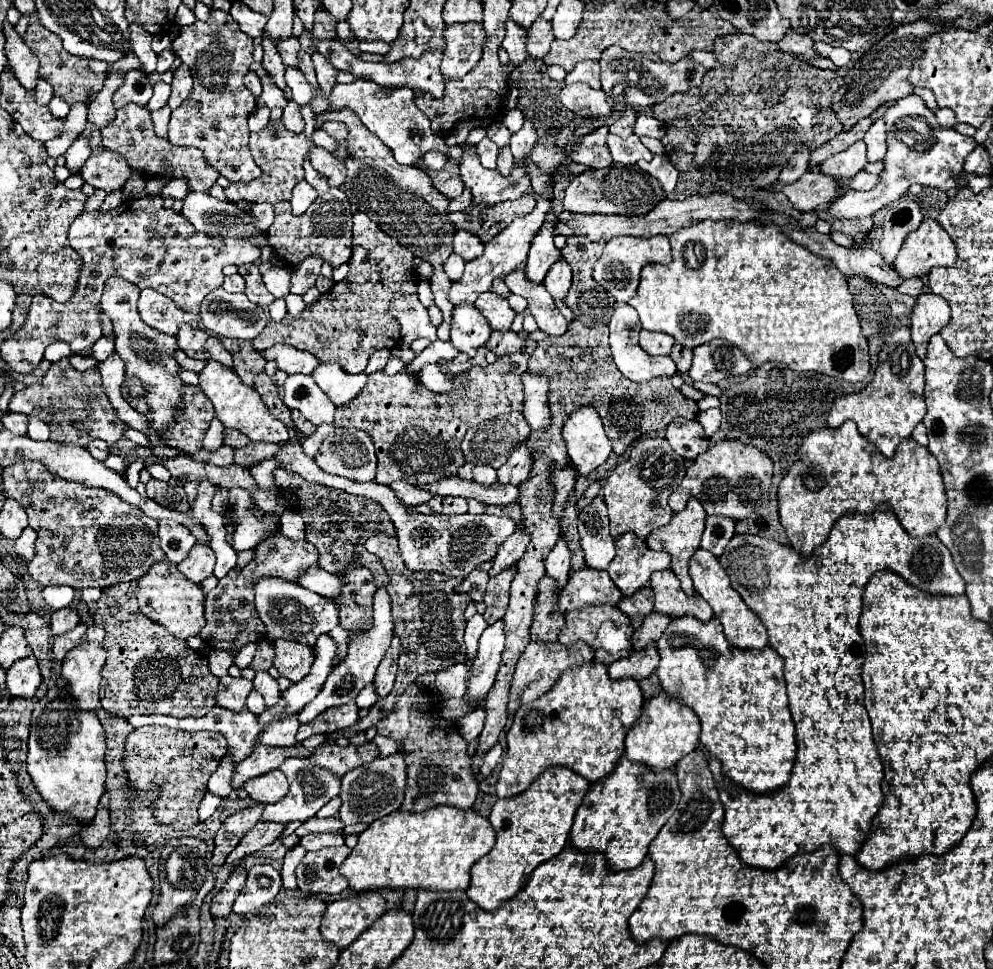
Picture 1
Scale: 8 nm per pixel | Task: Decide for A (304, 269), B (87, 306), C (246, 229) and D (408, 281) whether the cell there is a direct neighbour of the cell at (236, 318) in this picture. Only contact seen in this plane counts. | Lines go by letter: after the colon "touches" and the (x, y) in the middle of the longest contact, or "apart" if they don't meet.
A: apart
B: touches (205, 296)
C: apart
D: touches (261, 330)

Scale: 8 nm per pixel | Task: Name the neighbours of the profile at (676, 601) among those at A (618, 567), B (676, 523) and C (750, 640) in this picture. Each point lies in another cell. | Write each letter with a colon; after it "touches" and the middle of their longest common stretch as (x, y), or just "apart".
A: touches (655, 571)
B: touches (680, 584)
C: touches (706, 601)

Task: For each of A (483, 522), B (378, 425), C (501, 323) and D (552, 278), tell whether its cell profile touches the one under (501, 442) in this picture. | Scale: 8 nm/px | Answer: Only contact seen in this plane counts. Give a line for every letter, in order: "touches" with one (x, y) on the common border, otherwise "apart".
A: apart
B: touches (479, 424)
C: apart
D: apart

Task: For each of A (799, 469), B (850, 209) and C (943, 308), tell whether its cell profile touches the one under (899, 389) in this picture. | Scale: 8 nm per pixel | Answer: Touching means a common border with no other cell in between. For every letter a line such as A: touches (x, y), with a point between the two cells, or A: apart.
A: touches (867, 439)
B: apart
C: touches (913, 343)

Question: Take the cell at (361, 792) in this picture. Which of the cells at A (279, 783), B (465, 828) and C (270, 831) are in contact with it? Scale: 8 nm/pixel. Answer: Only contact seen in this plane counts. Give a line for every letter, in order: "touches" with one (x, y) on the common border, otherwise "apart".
A: apart
B: touches (384, 816)
C: apart

